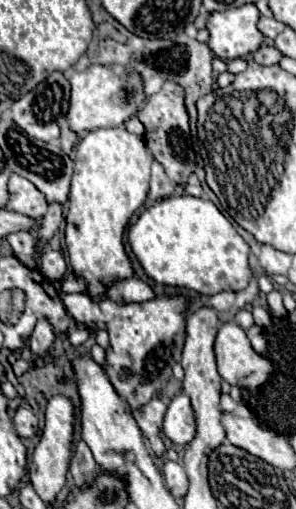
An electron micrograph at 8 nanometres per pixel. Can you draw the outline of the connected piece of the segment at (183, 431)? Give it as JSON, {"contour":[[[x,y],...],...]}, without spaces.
{"contour":[[[183,392],[177,394],[169,406],[167,406],[167,414],[165,414],[165,422],[163,422],[163,432],[167,434],[167,438],[175,444],[189,444],[195,436],[195,416],[193,416],[193,408],[189,404],[189,396],[185,396]]]}

